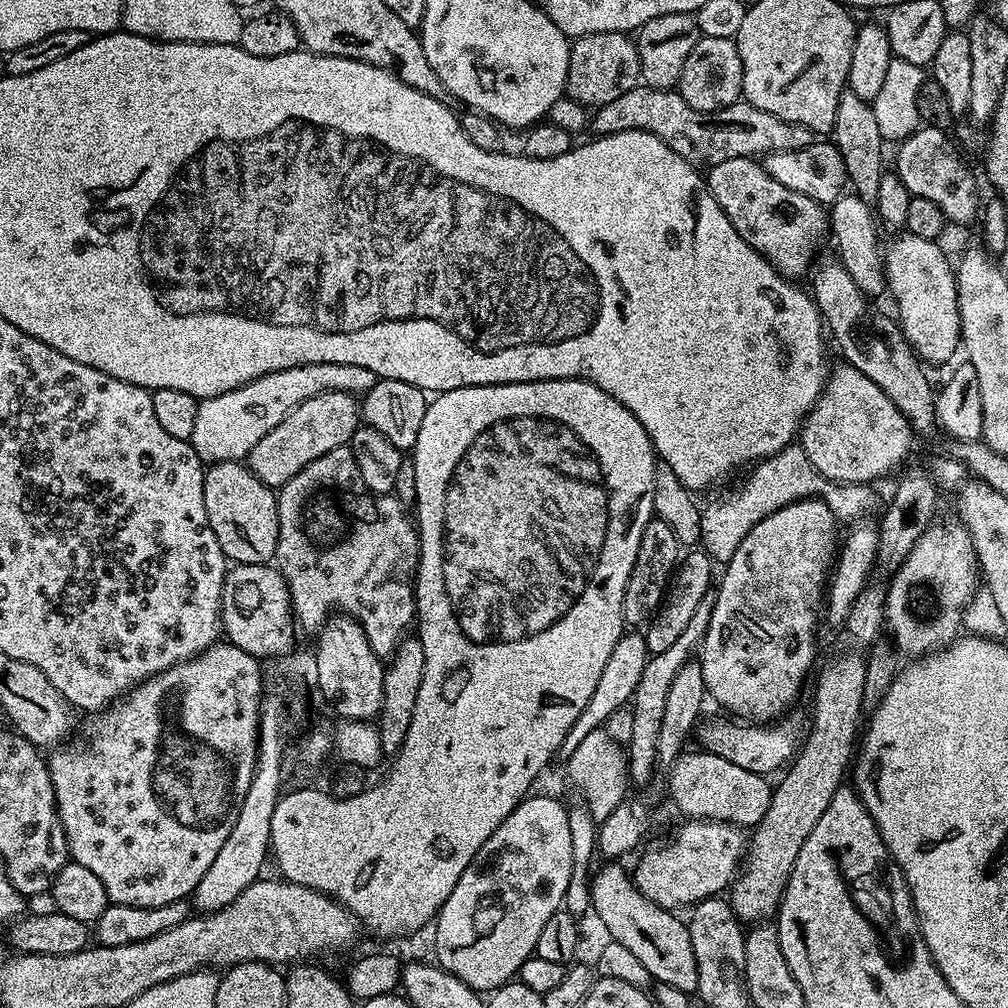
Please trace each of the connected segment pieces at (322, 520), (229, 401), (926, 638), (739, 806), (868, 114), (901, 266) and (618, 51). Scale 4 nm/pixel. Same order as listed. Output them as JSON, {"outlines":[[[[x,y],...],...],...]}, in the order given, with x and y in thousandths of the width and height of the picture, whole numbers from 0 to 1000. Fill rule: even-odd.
{"outlines":[[[[345,442],[335,446],[327,446],[327,450],[319,450],[319,454],[308,458],[308,462],[304,462],[296,470],[292,470],[292,474],[288,474],[288,478],[284,478],[282,483],[277,485],[274,501],[276,502],[276,544],[272,560],[282,570],[282,576],[290,590],[290,606],[295,620],[301,626],[303,623],[304,626],[311,627],[311,629],[316,628],[330,608],[336,605],[340,610],[349,612],[357,619],[359,625],[362,626],[363,633],[366,634],[371,649],[376,653],[388,652],[398,635],[402,634],[404,627],[401,626],[408,619],[410,622],[413,615],[412,578],[413,564],[417,562],[417,529],[406,505],[400,502],[389,490],[370,491],[365,487],[364,482],[360,480],[359,471],[356,470],[352,452]]],[[[301,361],[288,367],[269,369],[260,375],[241,381],[239,385],[233,385],[224,391],[216,391],[207,397],[197,398],[196,416],[192,418],[192,431],[188,438],[190,445],[196,449],[199,457],[202,458],[241,457],[246,448],[252,446],[252,442],[256,442],[257,437],[264,435],[264,431],[268,431],[268,427],[272,427],[272,423],[279,421],[300,399],[304,399],[320,389],[330,387],[360,391],[372,383],[374,376],[371,370],[363,367],[363,363],[347,363],[346,361]]],[[[951,518],[937,520],[934,524],[929,523],[922,522],[916,528],[893,563],[879,579],[881,593],[877,598],[877,614],[880,626],[881,624],[885,626],[884,638],[893,647],[894,645],[902,647],[902,652],[905,653],[912,653],[920,648],[939,643],[953,630],[954,620],[958,615],[958,604],[970,586],[970,561],[962,530]]],[[[679,744],[661,766],[663,786],[679,812],[711,813],[717,817],[728,817],[735,823],[745,822],[756,815],[760,800],[764,800],[767,779],[759,771],[736,764],[736,760],[720,756],[720,752],[712,752],[712,748],[689,745]]],[[[838,89],[831,97],[831,113],[827,113],[827,125],[823,135],[830,149],[835,153],[844,189],[856,198],[871,199],[871,181],[879,170],[877,164],[879,140],[871,129],[864,102],[851,97],[851,93]]],[[[893,233],[875,250],[879,290],[889,297],[888,316],[906,349],[918,362],[937,361],[953,344],[945,259],[940,259],[930,239]]],[[[598,32],[572,36],[565,44],[565,62],[561,92],[569,101],[590,109],[609,97],[617,97],[621,89],[629,89],[636,82],[635,63],[630,39],[622,32]]]]}

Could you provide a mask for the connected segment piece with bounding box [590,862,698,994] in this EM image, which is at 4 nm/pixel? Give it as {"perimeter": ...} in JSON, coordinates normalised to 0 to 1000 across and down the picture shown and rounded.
{"perimeter":[[[603,855],[600,861],[592,860],[586,870],[586,900],[593,905],[605,923],[608,934],[621,938],[643,963],[650,975],[660,975],[670,982],[689,985],[692,962],[688,954],[688,938],[685,938],[682,916],[674,913],[662,901],[654,901],[631,881],[631,874],[619,866],[615,855]]]}

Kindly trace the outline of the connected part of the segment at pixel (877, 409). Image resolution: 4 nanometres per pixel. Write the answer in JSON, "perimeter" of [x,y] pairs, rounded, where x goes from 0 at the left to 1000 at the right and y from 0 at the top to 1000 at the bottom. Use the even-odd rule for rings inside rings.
{"perimeter":[[[833,359],[822,368],[817,387],[810,401],[798,414],[798,420],[792,426],[792,439],[800,446],[800,454],[808,461],[808,466],[828,480],[860,480],[873,476],[880,468],[885,468],[901,452],[905,444],[907,430],[897,412],[879,395],[879,391],[859,371],[855,371],[846,361]]]}

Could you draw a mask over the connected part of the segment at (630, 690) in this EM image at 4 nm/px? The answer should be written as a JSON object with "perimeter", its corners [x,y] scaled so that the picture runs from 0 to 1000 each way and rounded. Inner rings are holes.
{"perimeter":[[[631,625],[620,626],[619,630],[615,632],[615,636],[609,641],[601,661],[597,664],[597,673],[593,673],[593,681],[589,681],[589,688],[585,688],[585,696],[581,696],[581,704],[577,704],[572,715],[565,720],[564,727],[559,732],[558,740],[553,746],[555,755],[562,756],[585,726],[596,723],[604,711],[610,706],[616,705],[626,695],[644,652],[645,648],[638,630]]]}

